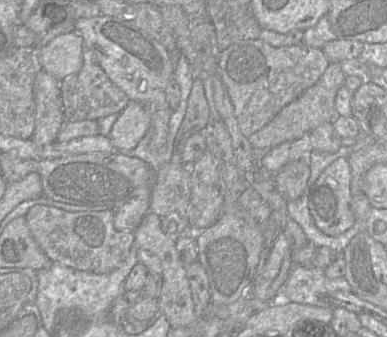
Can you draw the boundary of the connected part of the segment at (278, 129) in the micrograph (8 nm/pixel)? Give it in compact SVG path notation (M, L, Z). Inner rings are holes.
M331 62L319 80L297 99L283 107L262 129L248 137L252 147L269 150L284 142L297 140L323 123L334 123L338 115L335 108L337 91L345 84L346 75L339 63Z

